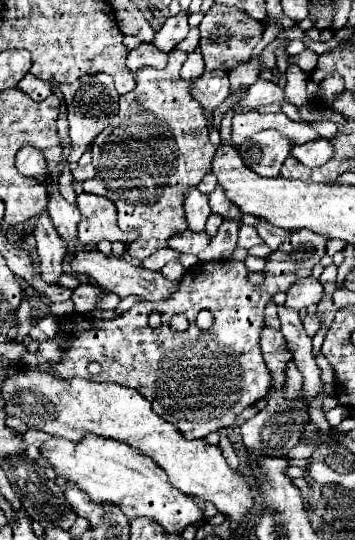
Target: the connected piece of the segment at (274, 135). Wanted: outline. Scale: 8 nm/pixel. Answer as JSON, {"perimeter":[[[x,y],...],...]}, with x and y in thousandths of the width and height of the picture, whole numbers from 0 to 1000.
{"perimeter":[[[732,243],[670,272],[682,298],[732,328],[783,328],[823,261],[783,243]]]}

